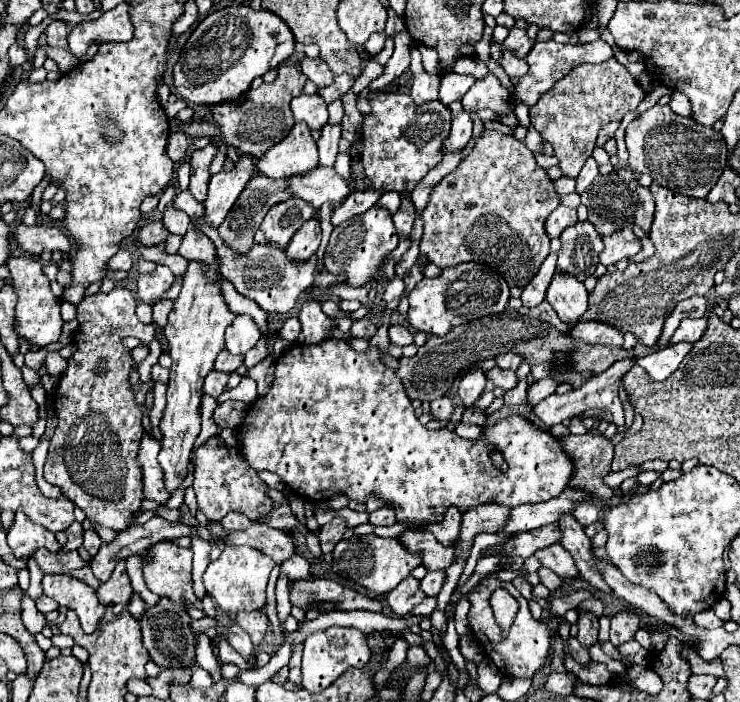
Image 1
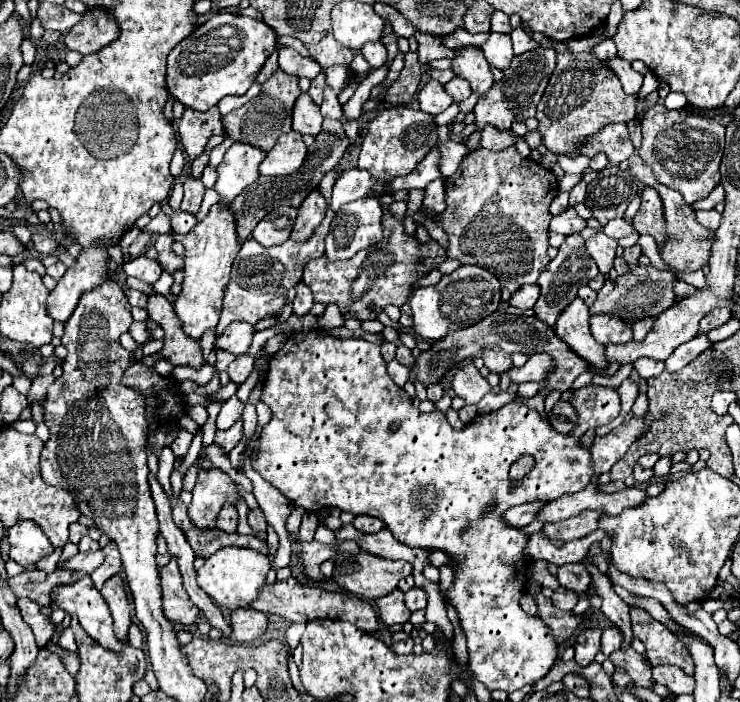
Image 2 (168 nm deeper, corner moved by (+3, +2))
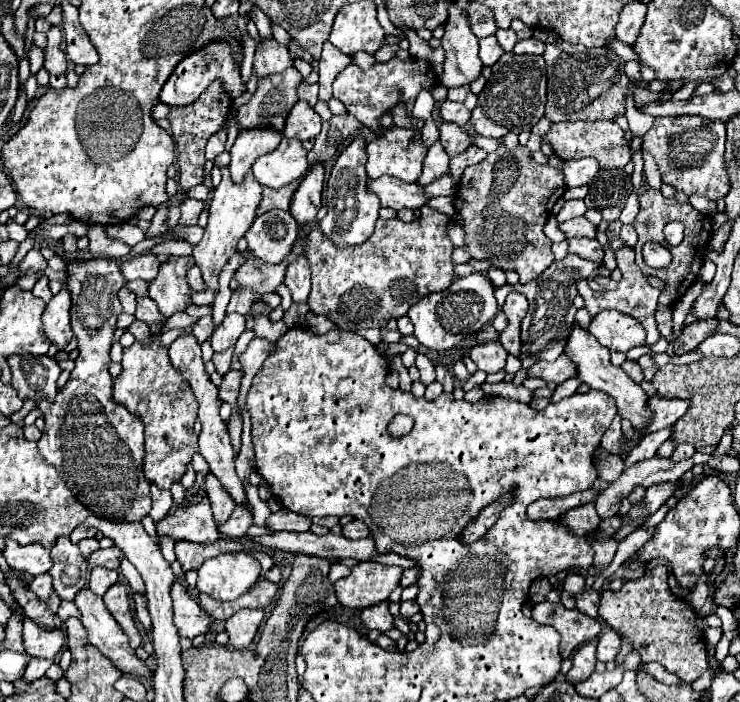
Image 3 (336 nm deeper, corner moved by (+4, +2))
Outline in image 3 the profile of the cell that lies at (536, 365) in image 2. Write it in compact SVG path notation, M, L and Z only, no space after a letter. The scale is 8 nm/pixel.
M561 354L555 362L537 362L535 366L529 368L527 372L529 376L535 376L535 378L541 378L545 382L555 382L555 384L561 384L573 376L577 376L577 370L575 370L575 364L571 362L571 358L567 354Z

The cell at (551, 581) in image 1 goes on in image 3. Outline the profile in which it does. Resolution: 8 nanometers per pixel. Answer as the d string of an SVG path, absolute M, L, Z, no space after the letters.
M663 564L647 570L647 574L639 580L625 582L619 592L603 592L599 606L599 616L607 624L613 624L611 628L631 642L633 650L641 654L641 662L657 662L687 684L697 680L709 668L707 648L703 646L705 636L695 626L695 614L697 612L691 610L685 600L671 594L667 586L667 566Z

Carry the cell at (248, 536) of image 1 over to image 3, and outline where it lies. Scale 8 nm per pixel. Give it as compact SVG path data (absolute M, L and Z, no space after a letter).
M221 538L213 544L193 544L193 542L175 542L175 554L177 562L181 562L183 572L189 570L199 570L199 566L213 556L225 554L225 552L239 552L243 546L237 540Z

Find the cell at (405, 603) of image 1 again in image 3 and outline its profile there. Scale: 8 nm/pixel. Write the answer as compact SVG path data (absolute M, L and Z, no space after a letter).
M379 602L371 608L361 610L361 624L369 630L387 632L393 628L393 616L389 612L389 602Z

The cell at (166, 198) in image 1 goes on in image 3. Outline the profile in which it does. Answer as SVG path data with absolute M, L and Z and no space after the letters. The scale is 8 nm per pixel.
M221 168L221 174L223 174L223 180L215 188L213 200L209 204L209 224L205 226L203 240L193 248L193 258L195 258L195 264L199 266L199 270L203 272L205 286L215 292L219 290L217 278L219 278L221 268L237 252L237 242L251 228L251 224L255 220L255 210L261 202L261 184L255 182L251 170L247 172L247 178L243 178L243 182L239 182L239 184L231 182L229 168Z

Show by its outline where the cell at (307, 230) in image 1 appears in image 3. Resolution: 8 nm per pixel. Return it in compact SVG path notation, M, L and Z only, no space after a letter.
M313 164L307 176L301 180L299 188L291 198L291 216L297 224L315 222L315 216L321 208L321 190L323 190L323 164Z

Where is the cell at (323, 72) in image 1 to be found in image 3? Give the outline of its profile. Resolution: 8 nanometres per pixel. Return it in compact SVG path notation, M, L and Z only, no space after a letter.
M261 38L257 50L255 50L255 62L253 62L253 74L257 78L265 78L269 74L279 74L293 66L293 60L289 56L287 46L279 44L277 40Z

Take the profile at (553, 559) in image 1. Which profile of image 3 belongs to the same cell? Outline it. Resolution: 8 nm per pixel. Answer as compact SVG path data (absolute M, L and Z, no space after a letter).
M587 588L585 592L581 592L581 594L575 596L575 600L577 600L577 610L579 610L581 614L587 614L587 616L591 616L591 618L597 618L597 616L599 616L599 598L601 598L599 592Z

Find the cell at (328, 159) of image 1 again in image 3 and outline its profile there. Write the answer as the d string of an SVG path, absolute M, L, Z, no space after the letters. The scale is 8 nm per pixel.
M331 42L323 44L323 52L319 58L319 98L329 100L331 98L331 82L343 70L345 66L351 64L351 56L339 52Z

